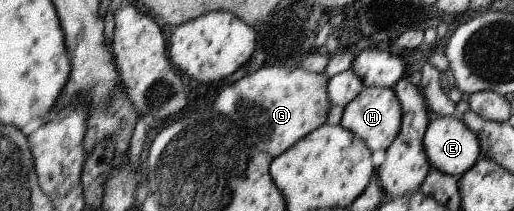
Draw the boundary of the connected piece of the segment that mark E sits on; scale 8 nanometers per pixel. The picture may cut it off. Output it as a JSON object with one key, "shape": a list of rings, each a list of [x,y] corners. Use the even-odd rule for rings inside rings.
{"shape":[[[438,116],[428,125],[423,145],[431,168],[452,176],[468,172],[479,160],[480,143],[462,120]]]}

